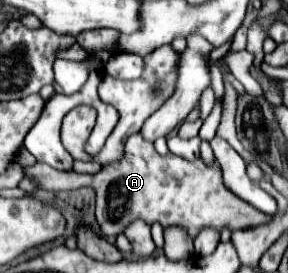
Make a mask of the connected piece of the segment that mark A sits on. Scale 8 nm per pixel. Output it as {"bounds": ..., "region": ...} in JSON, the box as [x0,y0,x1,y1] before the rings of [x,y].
{"bounds":[24,133,268,237],"region":[[[140,133],[132,135],[126,141],[124,157],[120,161],[102,167],[96,175],[78,175],[66,171],[60,173],[58,169],[52,169],[44,163],[26,167],[24,173],[34,177],[40,189],[50,191],[66,191],[90,185],[96,191],[96,219],[102,235],[106,237],[120,235],[124,227],[138,217],[150,225],[154,221],[158,221],[162,227],[182,225],[192,237],[196,237],[198,231],[206,225],[216,227],[218,231],[222,227],[230,227],[230,231],[236,231],[268,221],[268,215],[262,215],[262,211],[252,209],[246,201],[240,201],[224,187],[218,161],[206,165],[202,159],[186,161],[172,153],[162,157],[156,153],[152,143],[142,139]]]}

